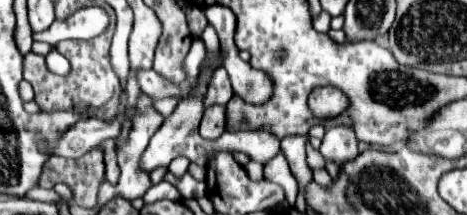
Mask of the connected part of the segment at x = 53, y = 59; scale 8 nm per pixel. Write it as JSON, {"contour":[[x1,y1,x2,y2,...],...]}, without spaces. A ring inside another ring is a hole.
{"contour":[[53,47,53,49,49,51,49,55,47,55,47,67,60,76,65,76,70,71,69,62,55,47]]}

